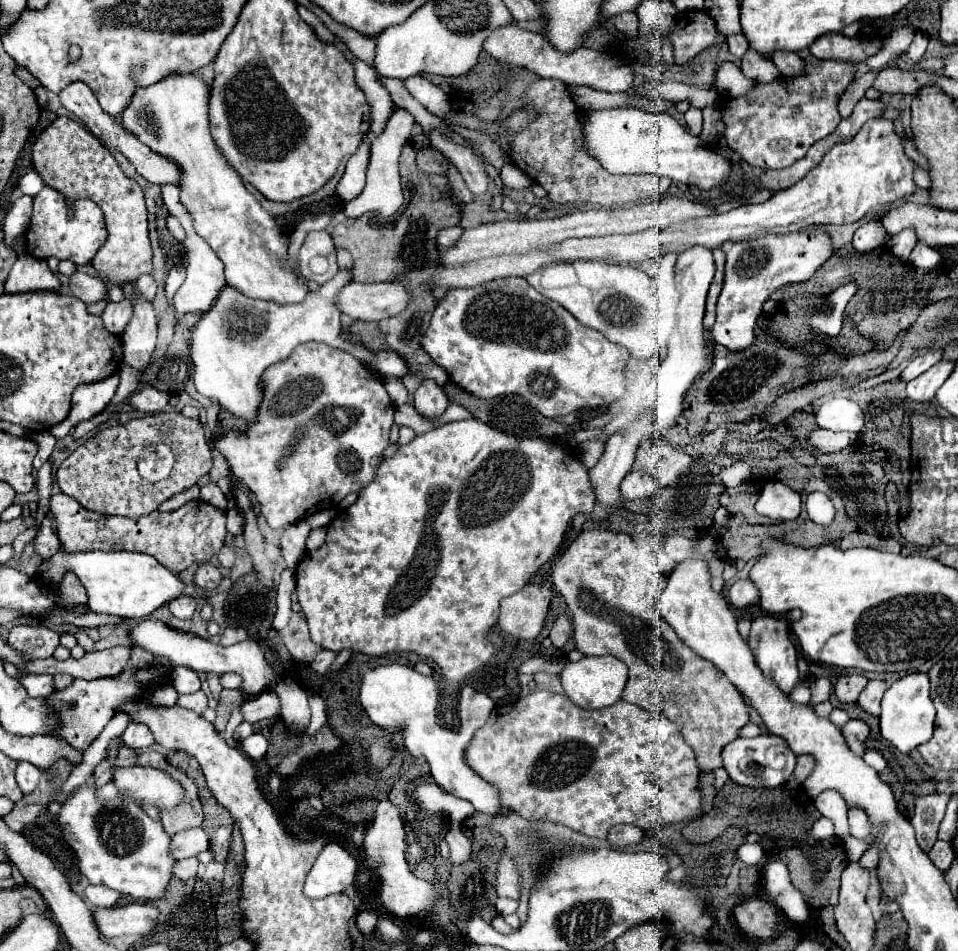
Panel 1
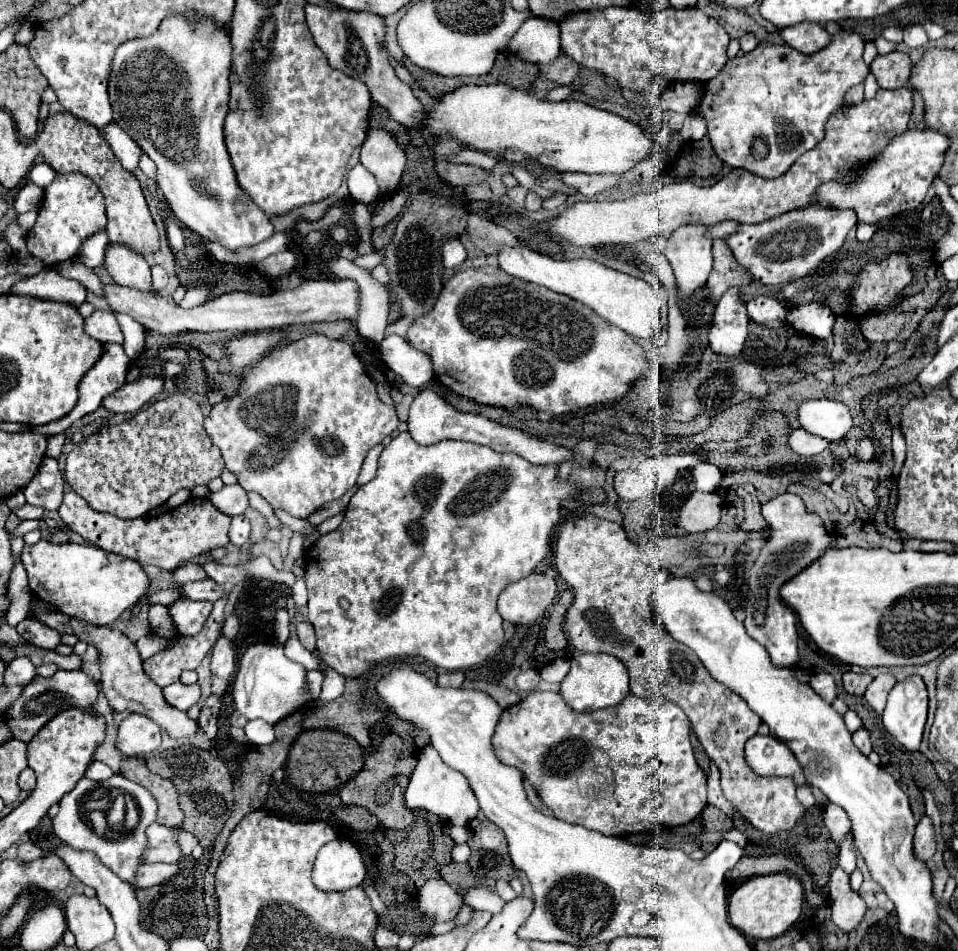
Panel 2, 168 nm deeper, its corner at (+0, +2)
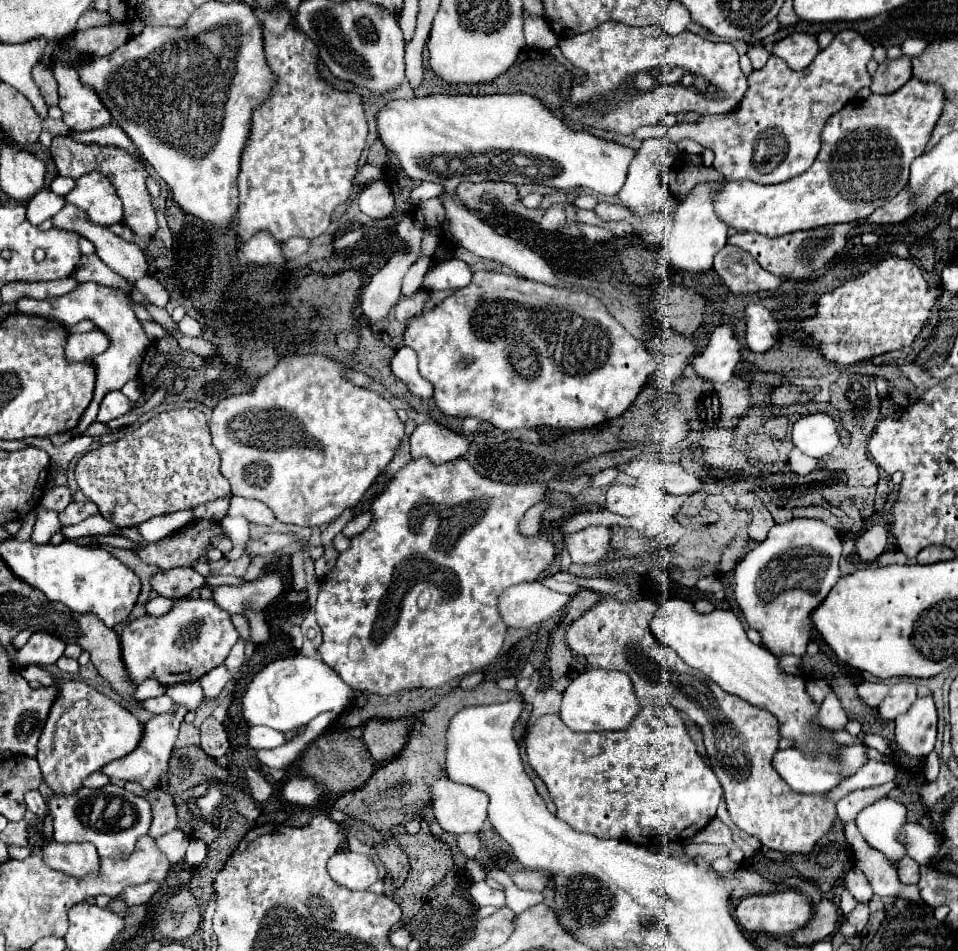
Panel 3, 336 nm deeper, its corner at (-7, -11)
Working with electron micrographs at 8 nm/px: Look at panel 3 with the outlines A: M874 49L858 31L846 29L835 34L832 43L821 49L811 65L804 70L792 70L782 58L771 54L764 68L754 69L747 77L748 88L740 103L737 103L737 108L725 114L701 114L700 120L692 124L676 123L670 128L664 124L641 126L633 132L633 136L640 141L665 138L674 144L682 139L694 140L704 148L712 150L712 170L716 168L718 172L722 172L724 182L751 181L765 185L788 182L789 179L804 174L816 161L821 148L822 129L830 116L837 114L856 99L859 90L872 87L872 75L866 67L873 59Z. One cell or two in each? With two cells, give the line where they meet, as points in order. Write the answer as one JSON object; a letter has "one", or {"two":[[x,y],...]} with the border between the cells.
{"A":"one"}

